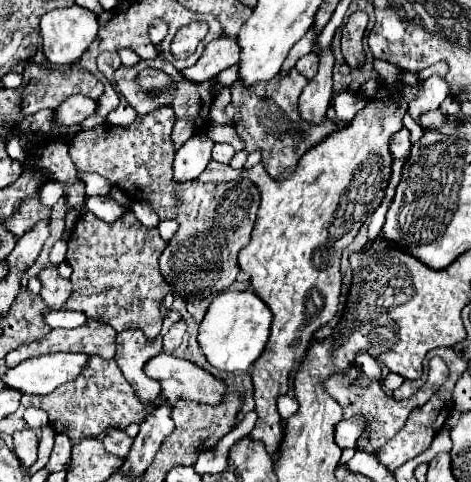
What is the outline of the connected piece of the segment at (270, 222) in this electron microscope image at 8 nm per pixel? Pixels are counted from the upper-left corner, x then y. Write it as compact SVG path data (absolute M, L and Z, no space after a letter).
M440 61L421 72L417 72L417 84L405 84L405 82L379 82L379 88L371 100L367 100L365 108L355 114L355 118L349 122L349 126L331 132L325 136L317 146L309 148L297 168L283 176L283 178L271 178L261 163L251 170L233 170L227 164L219 164L215 160L209 162L209 166L201 172L197 182L218 183L228 182L241 178L251 180L261 194L261 206L257 212L257 222L251 234L251 242L239 252L239 266L251 274L251 286L253 290L267 302L267 306L273 312L273 324L271 324L271 336L269 342L259 356L259 362L251 368L253 386L255 386L255 412L257 422L251 430L253 440L261 440L271 456L277 454L279 442L283 438L283 420L277 412L277 398L287 392L287 380L295 364L299 364L307 352L307 344L317 328L327 324L337 314L339 304L339 290L341 290L341 274L339 274L339 258L347 244L353 242L359 228L367 220L371 212L375 212L377 206L381 206L387 184L391 180L391 152L389 152L389 140L391 136L403 128L403 116L407 112L407 106L411 100L419 96L419 90L427 78L438 75L445 77L449 67L445 61Z

